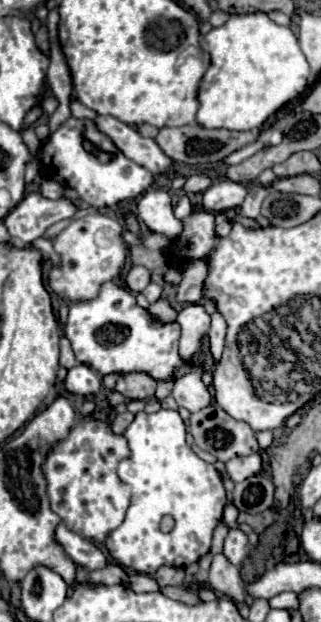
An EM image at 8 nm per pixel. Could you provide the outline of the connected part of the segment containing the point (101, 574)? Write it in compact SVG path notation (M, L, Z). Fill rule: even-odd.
M106 565L104 569L90 571L90 579L88 581L104 583L104 585L116 585L116 583L128 581L128 575L126 575L126 571L120 565Z

